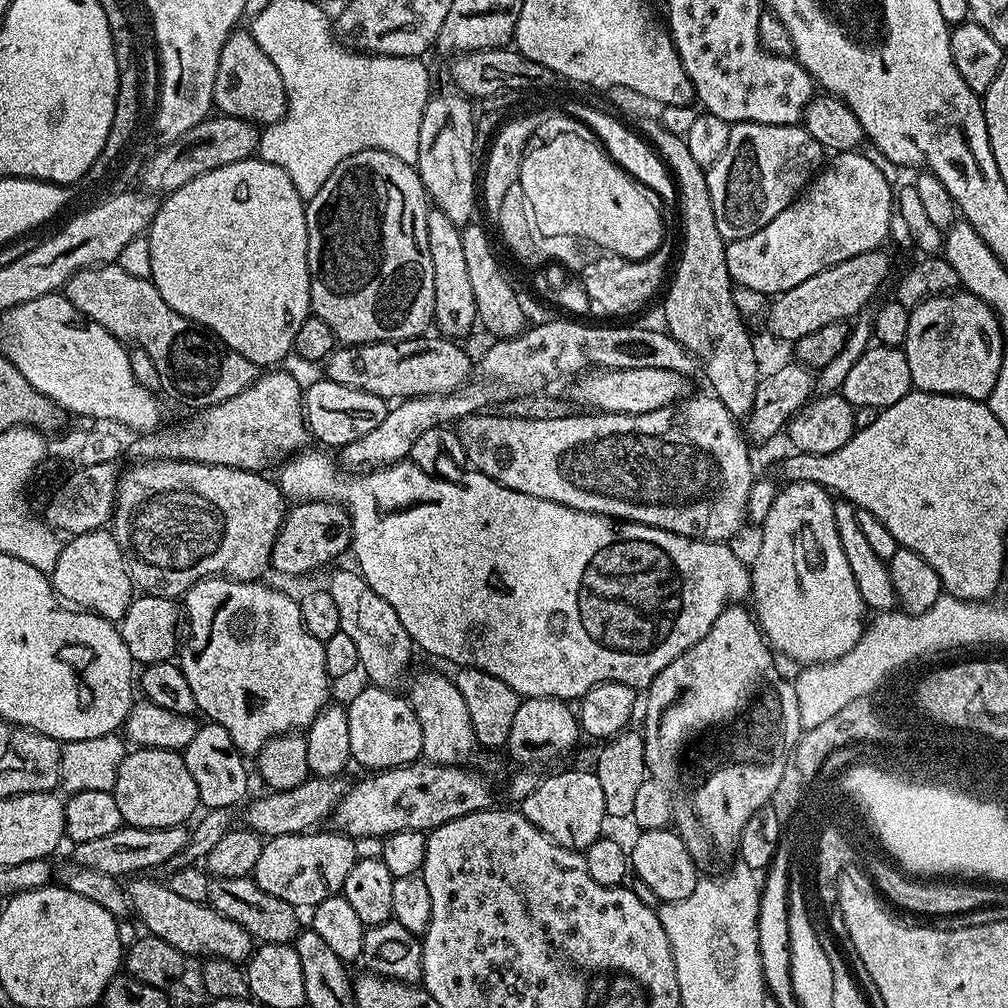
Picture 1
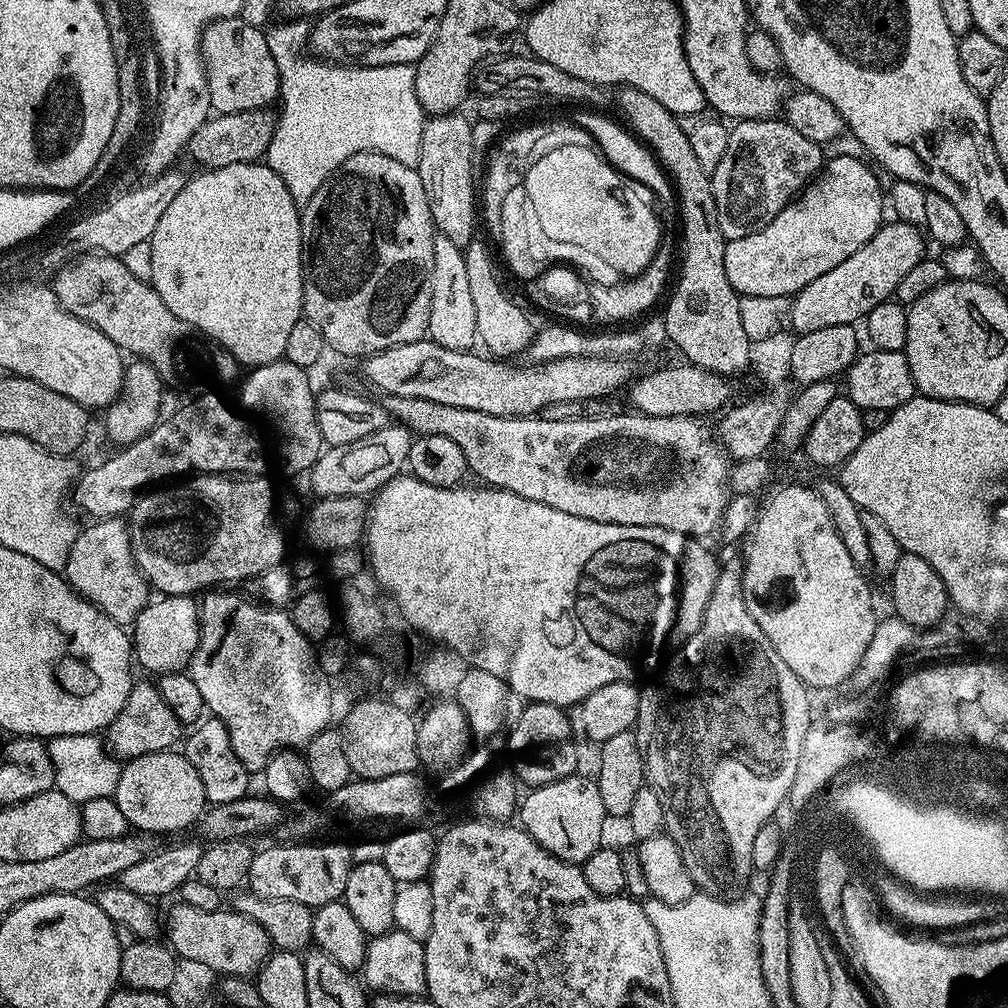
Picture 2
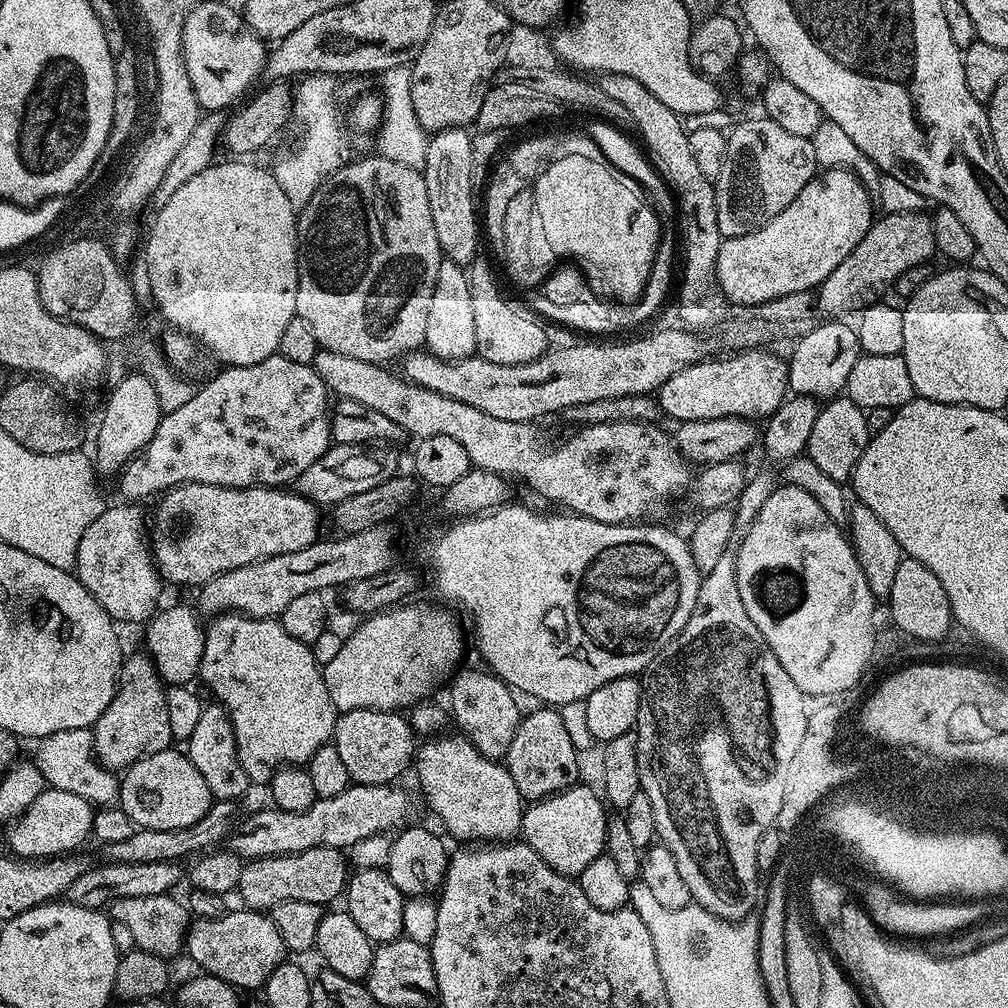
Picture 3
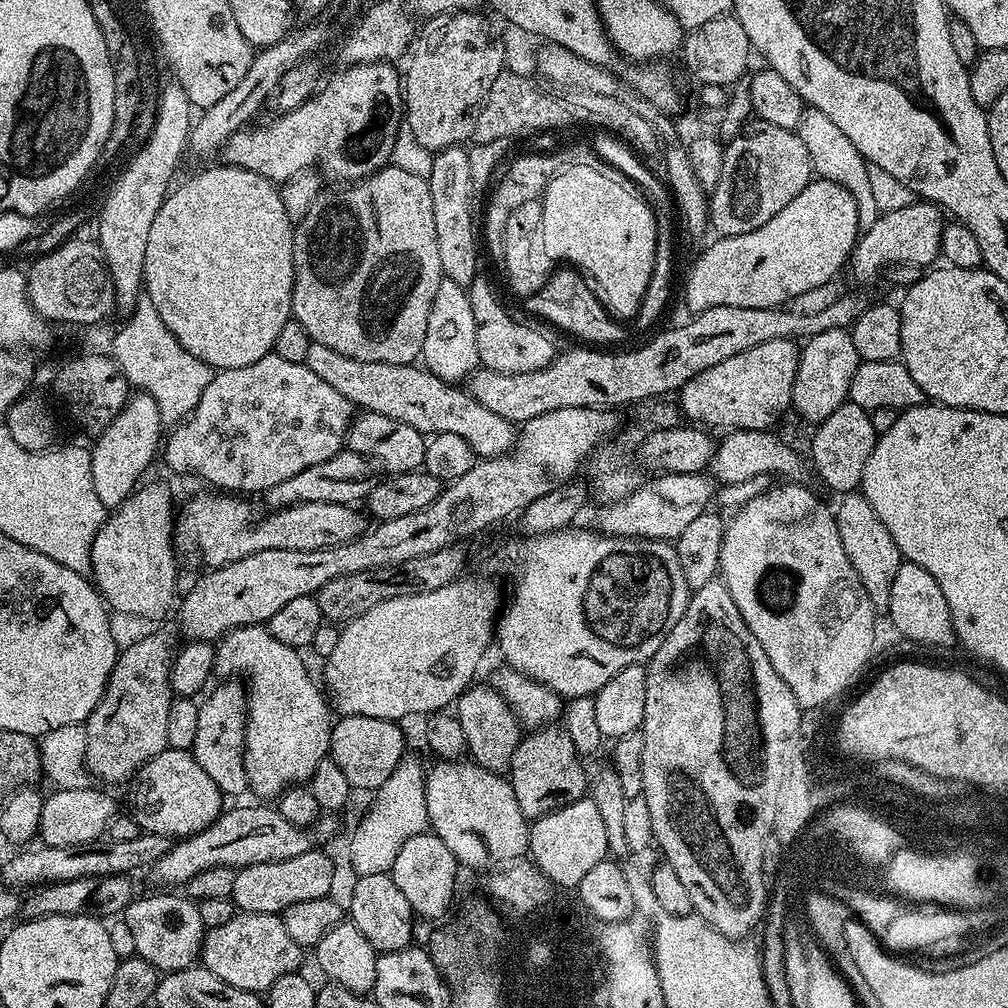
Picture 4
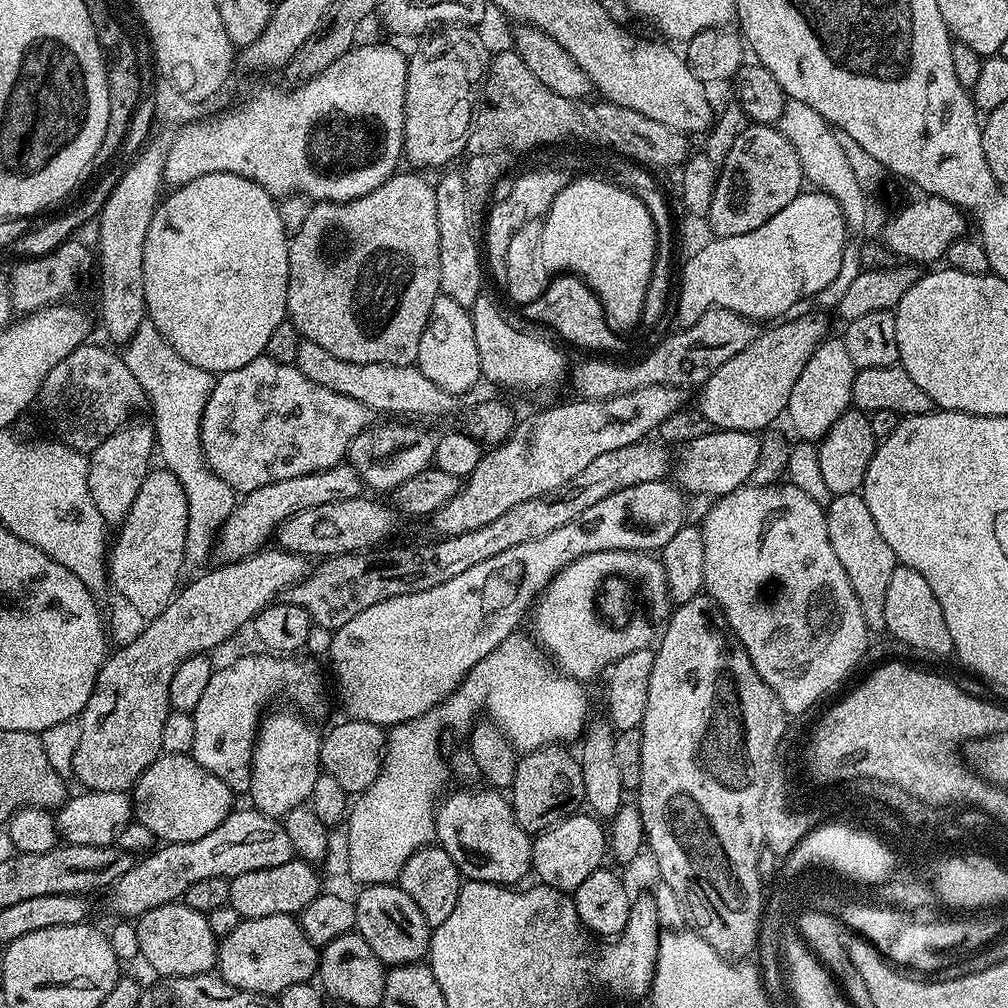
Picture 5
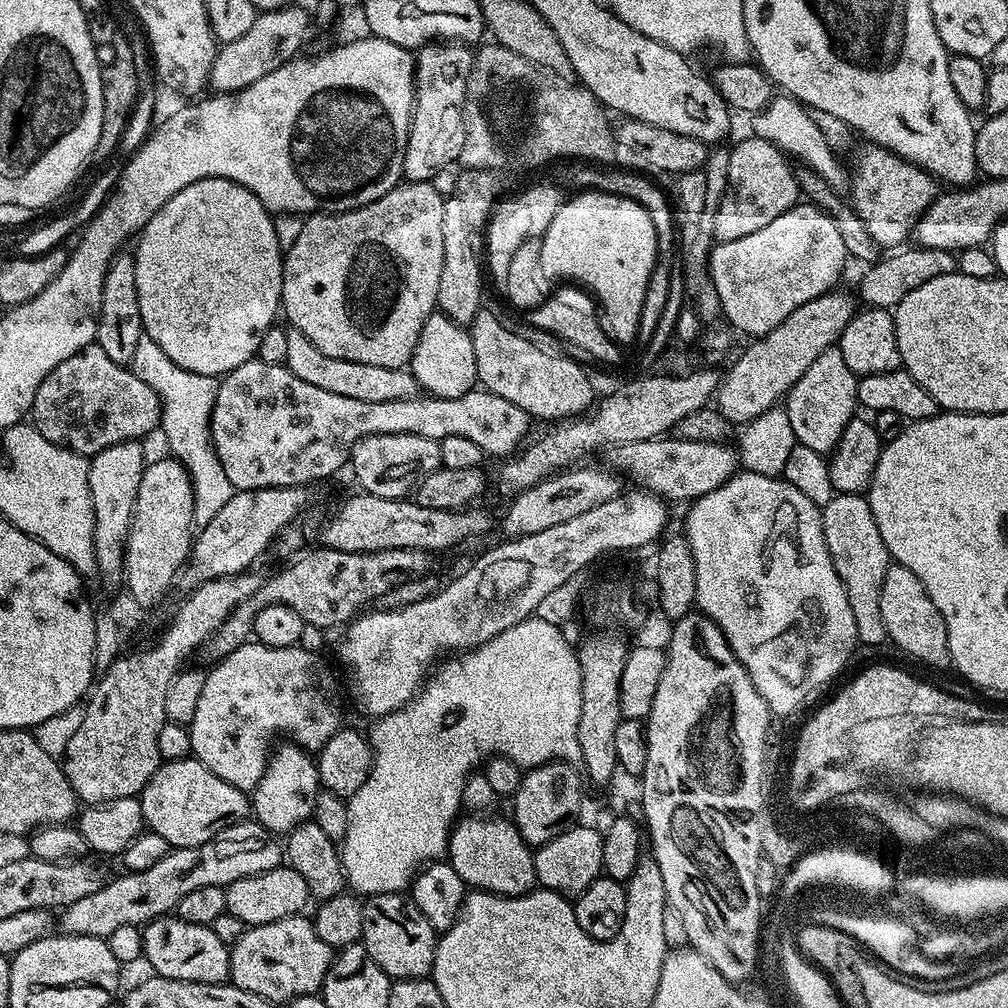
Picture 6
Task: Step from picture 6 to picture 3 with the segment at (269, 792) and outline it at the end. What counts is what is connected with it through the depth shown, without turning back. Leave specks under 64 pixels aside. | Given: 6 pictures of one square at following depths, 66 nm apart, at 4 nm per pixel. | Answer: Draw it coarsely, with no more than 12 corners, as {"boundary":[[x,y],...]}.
{"boundary":[[217,615],[199,679],[253,785],[304,766],[338,715],[279,619]]}

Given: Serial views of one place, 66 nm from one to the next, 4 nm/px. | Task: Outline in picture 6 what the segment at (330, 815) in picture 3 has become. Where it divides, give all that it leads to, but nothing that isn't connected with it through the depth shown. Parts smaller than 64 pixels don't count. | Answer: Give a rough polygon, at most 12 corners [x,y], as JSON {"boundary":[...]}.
{"boundary":[[241,820],[172,848],[58,916],[106,938],[175,913],[201,886],[281,867],[273,833]]}

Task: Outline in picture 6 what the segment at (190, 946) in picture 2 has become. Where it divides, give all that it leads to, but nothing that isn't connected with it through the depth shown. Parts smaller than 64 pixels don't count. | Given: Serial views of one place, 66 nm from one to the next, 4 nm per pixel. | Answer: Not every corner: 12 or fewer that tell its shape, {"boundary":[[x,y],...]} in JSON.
{"boundary":[[307,915],[245,927],[236,987],[273,1002],[319,993],[334,950]]}

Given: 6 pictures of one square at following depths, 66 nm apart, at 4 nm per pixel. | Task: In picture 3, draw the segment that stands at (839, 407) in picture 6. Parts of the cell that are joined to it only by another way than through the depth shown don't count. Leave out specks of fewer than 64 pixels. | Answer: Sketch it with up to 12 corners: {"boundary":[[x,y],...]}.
{"boundary":[[840,318],[791,346],[788,386],[820,402],[847,389],[862,355]]}

